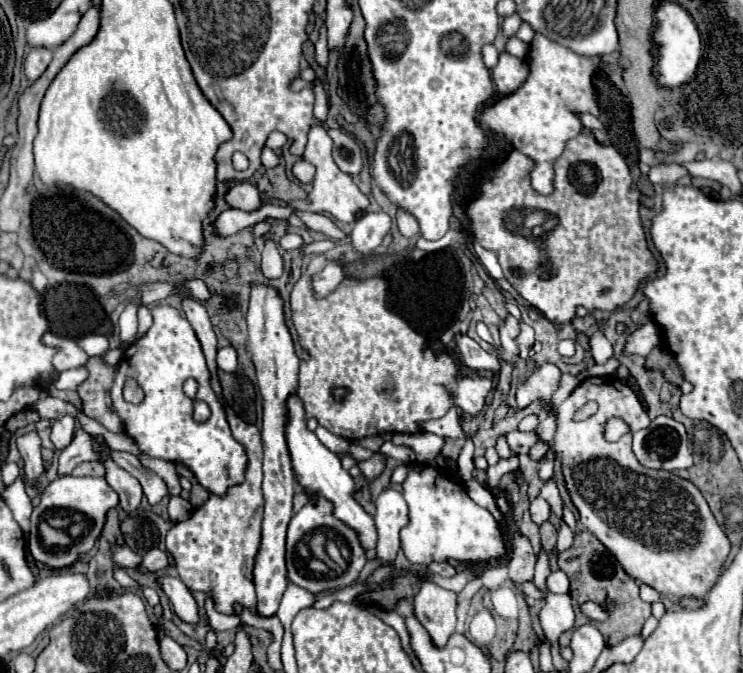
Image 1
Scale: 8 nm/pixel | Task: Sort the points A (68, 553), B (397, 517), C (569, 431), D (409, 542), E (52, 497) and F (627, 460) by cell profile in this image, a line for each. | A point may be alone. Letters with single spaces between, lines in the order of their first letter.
A E
B
C F
D

